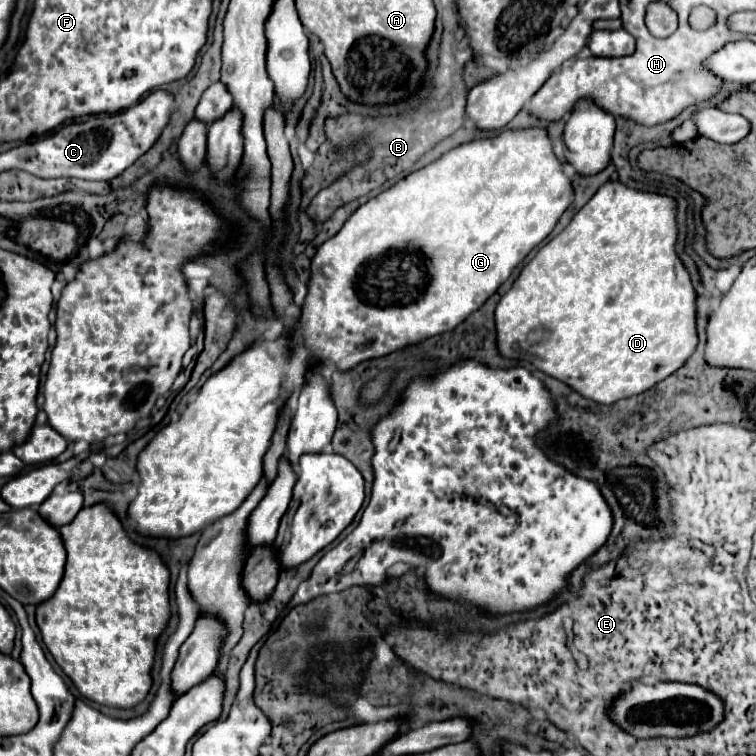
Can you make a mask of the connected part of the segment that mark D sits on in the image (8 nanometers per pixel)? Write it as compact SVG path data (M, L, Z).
M617 173L609 177L605 185L599 187L599 191L591 197L591 201L581 207L571 223L547 245L543 245L537 255L521 269L519 277L511 285L511 289L501 297L495 309L495 331L497 331L497 351L501 357L509 359L525 359L533 363L539 371L545 375L563 381L573 391L577 391L581 397L591 399L599 405L613 405L619 399L639 395L671 373L675 373L695 351L697 347L697 331L695 331L695 301L696 293L691 285L690 275L683 267L681 259L675 253L675 241L677 241L677 225L675 225L675 201L667 195L655 195L647 191L635 191L619 183Z

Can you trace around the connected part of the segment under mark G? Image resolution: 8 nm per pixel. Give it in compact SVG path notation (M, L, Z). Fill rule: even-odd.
M535 127L535 129L521 129L521 131L503 131L499 137L479 139L479 141L465 143L465 145L461 145L457 149L451 149L443 157L433 161L431 165L427 165L427 167L423 167L419 171L413 171L405 179L397 181L389 191L383 191L375 199L371 199L365 205L361 205L347 219L343 229L335 237L327 239L317 249L315 257L311 259L311 277L309 277L309 283L307 283L307 295L303 299L301 315L297 319L295 331L283 333L275 341L263 339L259 343L253 343L243 353L233 357L229 361L229 365L225 365L221 371L217 371L215 375L211 375L205 381L205 385L201 387L197 399L187 405L187 409L183 411L181 419L177 423L171 423L171 425L163 427L153 437L153 441L139 453L137 471L139 471L139 477L141 477L141 485L139 485L139 495L135 497L135 501L129 507L129 517L137 523L137 531L139 533L147 533L151 537L179 539L179 537L187 537L187 535L193 535L197 531L203 531L203 527L207 527L207 523L213 523L215 519L221 519L223 515L229 515L231 511L235 511L235 507L239 507L239 503L243 503L243 499L259 483L261 473L263 473L263 455L267 453L271 437L275 433L279 411L283 409L283 405L289 401L289 397L293 393L301 391L301 387L305 385L303 377L307 375L307 369L313 363L321 363L323 365L325 361L331 361L337 371L349 371L349 369L357 367L363 361L379 359L379 357L385 357L385 355L389 355L393 351L399 351L399 349L403 349L407 345L421 343L423 339L429 339L433 335L441 335L445 331L453 331L459 323L463 323L467 319L467 315L477 311L499 289L499 285L509 279L509 275L517 267L517 263L521 263L529 255L529 251L535 245L539 245L553 231L555 223L559 221L559 217L563 215L563 211L569 207L571 201L573 201L571 183L561 171L561 163L559 163L559 159L553 153L553 147L551 147L551 141L547 137L547 131L541 129L541 127ZM319 339L321 339L321 351L315 349L315 345L319 345L317 343Z

